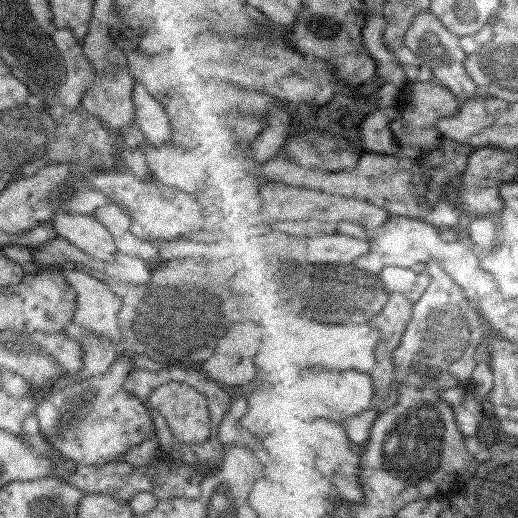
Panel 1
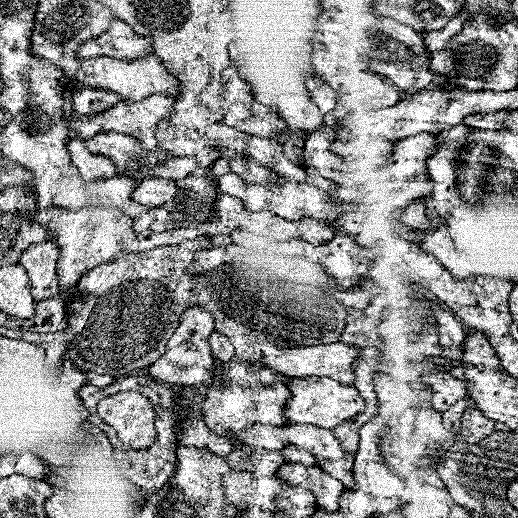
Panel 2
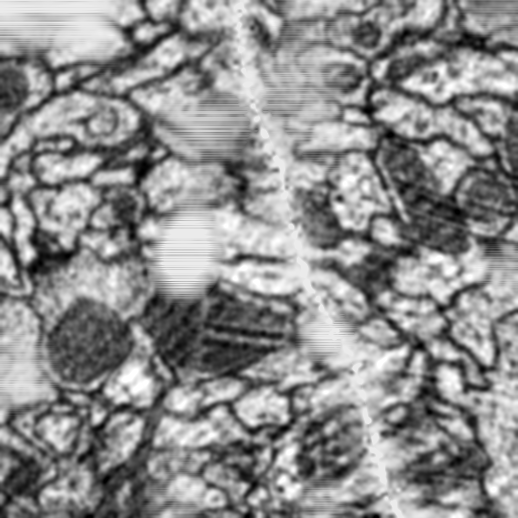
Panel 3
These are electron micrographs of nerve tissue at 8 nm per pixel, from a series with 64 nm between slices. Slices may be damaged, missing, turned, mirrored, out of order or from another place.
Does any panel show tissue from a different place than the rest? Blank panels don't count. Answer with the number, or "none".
none

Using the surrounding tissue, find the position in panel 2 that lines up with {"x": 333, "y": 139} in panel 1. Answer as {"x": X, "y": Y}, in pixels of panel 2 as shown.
{"x": 277, "y": 164}

